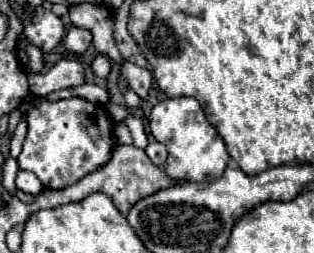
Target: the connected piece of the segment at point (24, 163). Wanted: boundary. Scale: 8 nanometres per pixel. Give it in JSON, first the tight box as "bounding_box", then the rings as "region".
{"bounding_box":[18,96,118,190],"region":[[[74,96],[58,102],[42,102],[38,106],[28,102],[24,112],[28,112],[28,134],[18,156],[18,168],[34,172],[44,188],[62,190],[80,182],[86,174],[102,168],[118,146],[114,122],[104,104],[92,104]]]}

